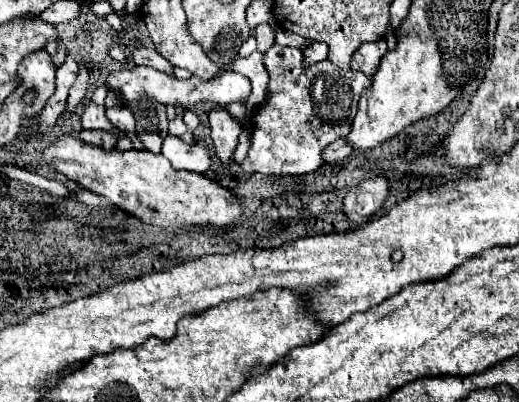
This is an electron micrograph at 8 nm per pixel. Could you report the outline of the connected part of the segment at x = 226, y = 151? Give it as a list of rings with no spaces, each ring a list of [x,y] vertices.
[[[217,107],[209,113],[209,127],[211,127],[211,139],[215,145],[217,157],[223,163],[229,163],[237,147],[237,139],[241,133],[241,121],[233,117],[227,109]]]

